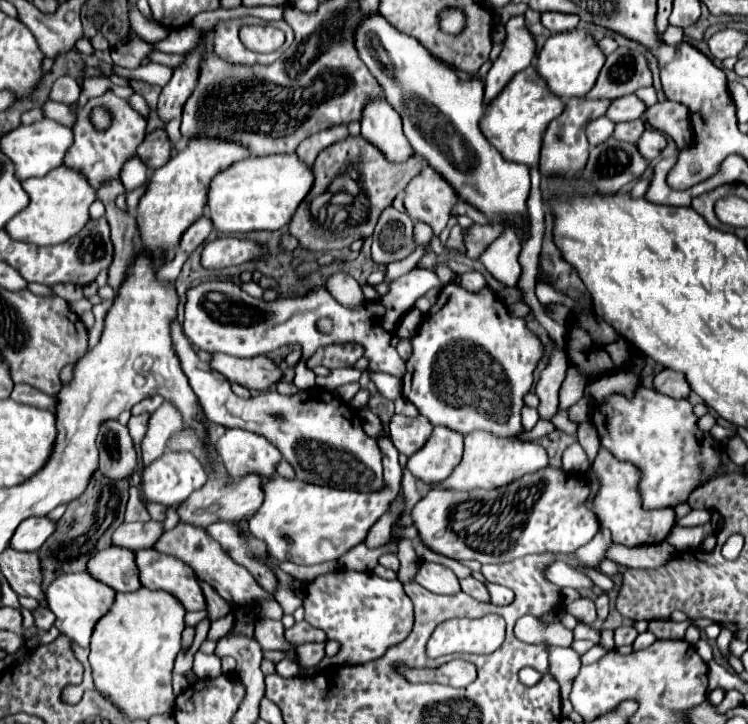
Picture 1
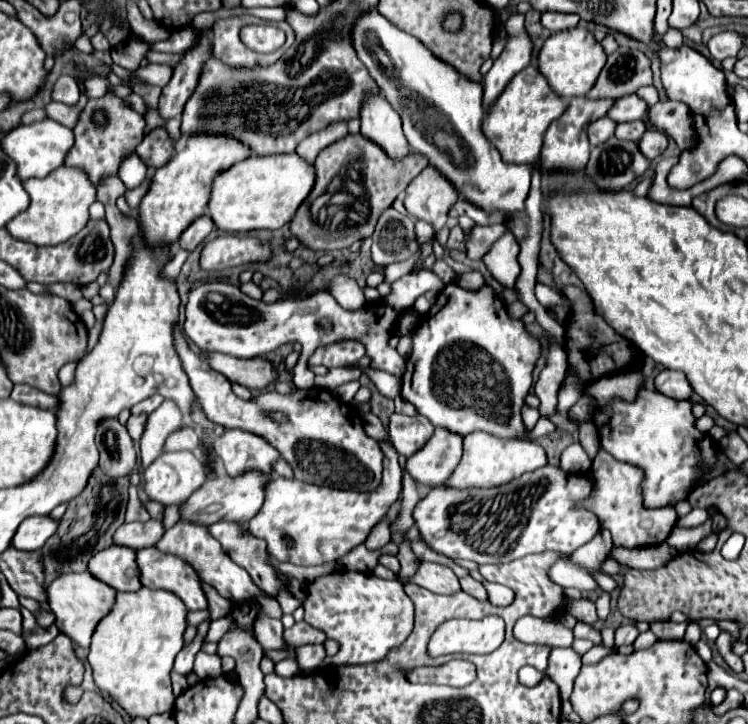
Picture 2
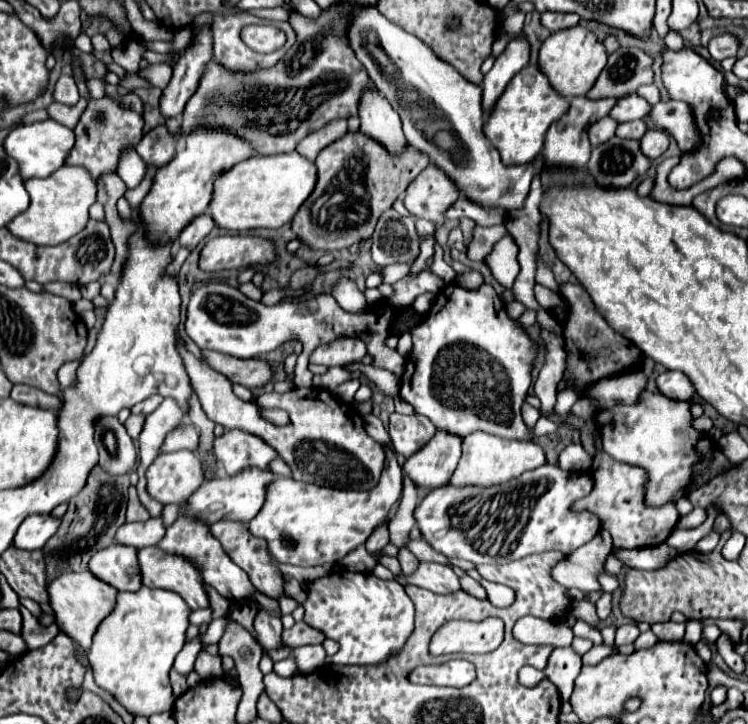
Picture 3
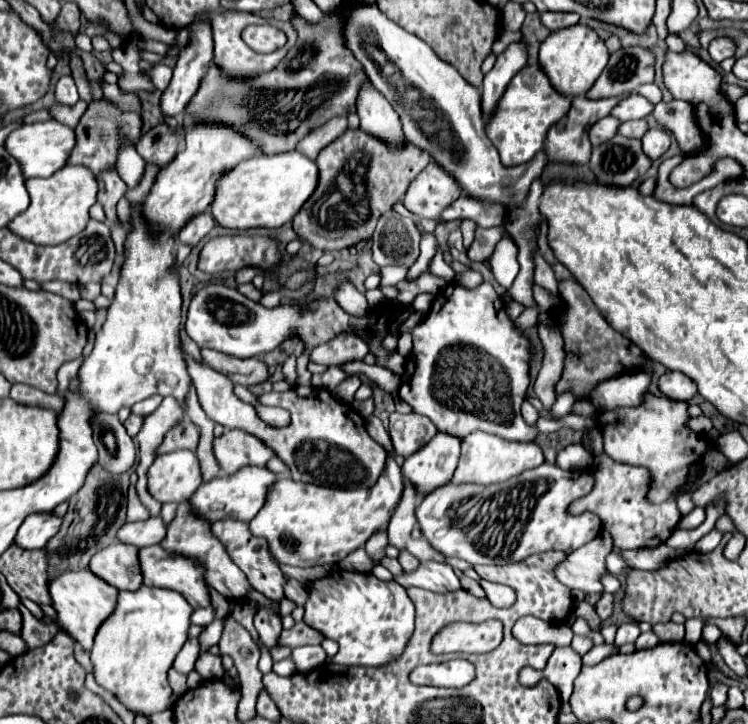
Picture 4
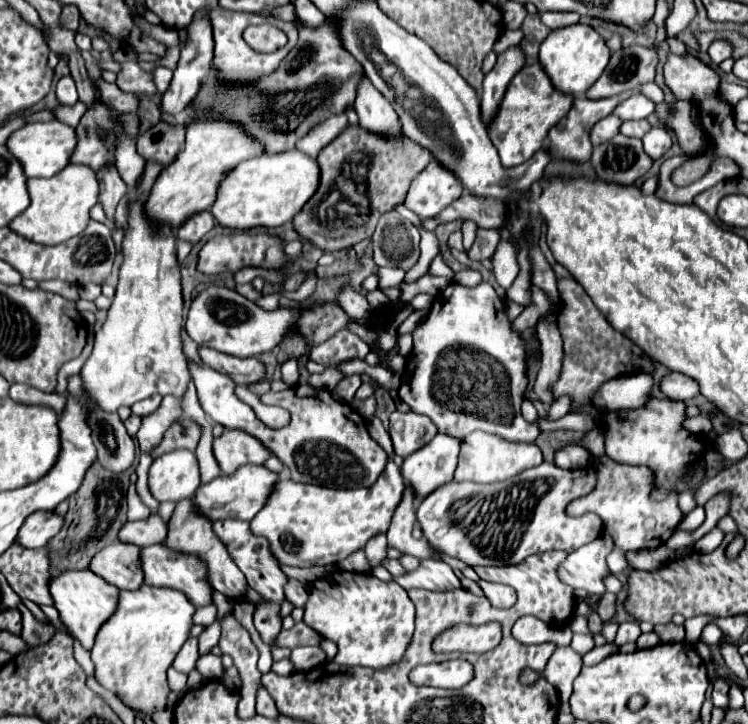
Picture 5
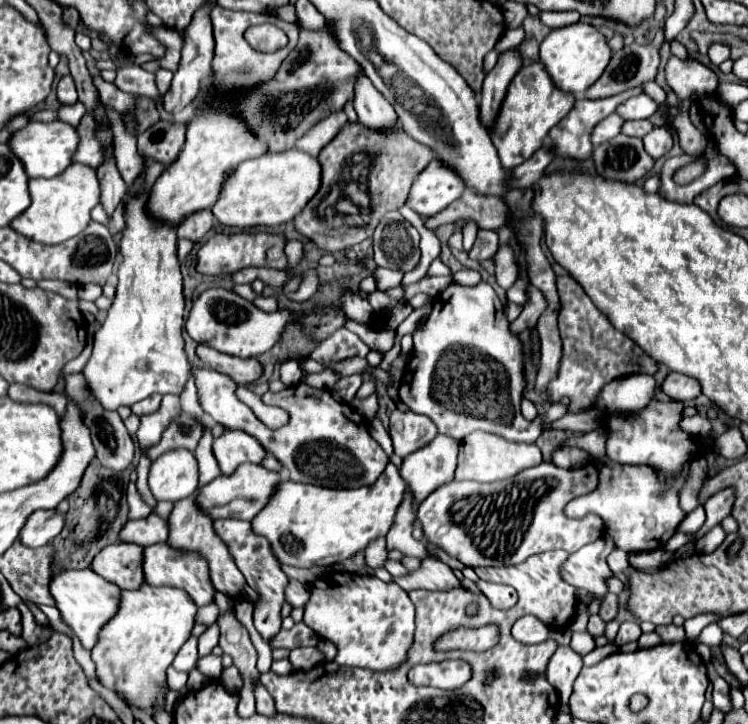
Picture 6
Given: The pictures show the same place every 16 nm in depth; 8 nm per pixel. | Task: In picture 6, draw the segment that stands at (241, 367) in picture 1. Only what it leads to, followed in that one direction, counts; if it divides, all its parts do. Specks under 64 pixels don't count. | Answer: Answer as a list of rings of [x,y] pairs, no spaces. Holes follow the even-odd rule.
[[[202,344],[196,346],[196,354],[204,362],[204,366],[230,376],[236,384],[250,384],[256,378],[260,378],[260,374],[262,374],[262,366],[258,364],[256,358],[242,360],[242,358],[222,354],[222,352],[212,350],[210,346],[202,346]]]

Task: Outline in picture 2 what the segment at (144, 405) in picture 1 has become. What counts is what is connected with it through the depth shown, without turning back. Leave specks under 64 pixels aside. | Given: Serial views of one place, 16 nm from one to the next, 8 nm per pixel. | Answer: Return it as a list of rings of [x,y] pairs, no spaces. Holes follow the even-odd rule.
[[[154,394],[154,396],[150,396],[148,400],[142,400],[140,404],[136,404],[136,406],[132,406],[132,414],[150,414],[150,412],[154,412],[160,404],[162,404],[162,396],[158,396],[158,394]]]

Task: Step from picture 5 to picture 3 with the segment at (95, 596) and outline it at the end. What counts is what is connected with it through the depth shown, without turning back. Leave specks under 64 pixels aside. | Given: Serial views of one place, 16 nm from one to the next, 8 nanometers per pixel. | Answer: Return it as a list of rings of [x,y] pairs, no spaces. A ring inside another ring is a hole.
[[[90,570],[84,572],[66,572],[60,574],[52,584],[48,586],[50,604],[56,612],[56,624],[62,632],[66,632],[74,642],[78,642],[84,650],[92,646],[92,636],[96,634],[96,628],[100,626],[100,620],[112,612],[116,604],[116,588],[110,588],[110,584],[100,582]]]

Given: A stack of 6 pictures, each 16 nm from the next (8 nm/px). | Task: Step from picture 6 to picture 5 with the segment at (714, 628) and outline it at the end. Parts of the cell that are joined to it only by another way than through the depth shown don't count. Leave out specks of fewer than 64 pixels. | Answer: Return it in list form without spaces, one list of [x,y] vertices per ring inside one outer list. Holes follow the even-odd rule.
[[[708,624],[708,626],[702,630],[698,642],[704,642],[706,646],[718,646],[720,640],[722,640],[722,636],[724,636],[724,634],[722,634],[722,630],[720,630],[716,624]]]

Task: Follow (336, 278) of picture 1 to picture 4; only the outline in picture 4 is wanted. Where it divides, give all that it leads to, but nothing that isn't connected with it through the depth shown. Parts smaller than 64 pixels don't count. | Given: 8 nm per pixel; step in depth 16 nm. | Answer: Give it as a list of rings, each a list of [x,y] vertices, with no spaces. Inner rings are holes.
[[[344,282],[336,292],[336,302],[350,314],[350,316],[366,316],[370,312],[370,304],[366,302],[364,294],[358,292],[350,282]]]

